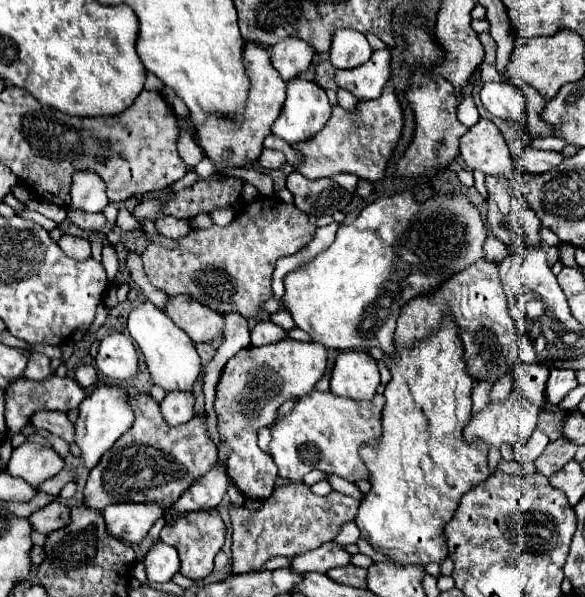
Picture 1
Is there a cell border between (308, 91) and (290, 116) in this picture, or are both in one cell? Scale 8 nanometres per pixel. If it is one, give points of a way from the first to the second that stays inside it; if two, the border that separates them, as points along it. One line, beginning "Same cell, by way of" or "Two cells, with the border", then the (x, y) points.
Same cell, by way of (302, 109)

